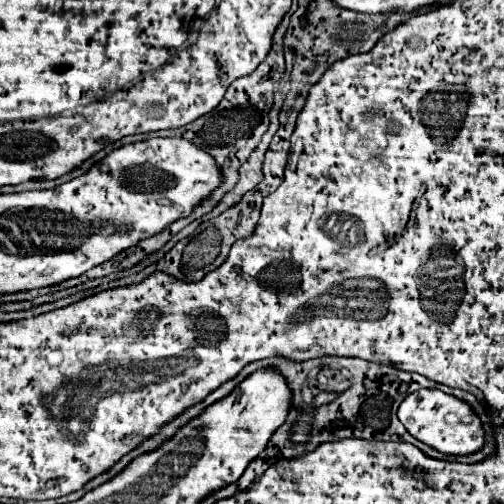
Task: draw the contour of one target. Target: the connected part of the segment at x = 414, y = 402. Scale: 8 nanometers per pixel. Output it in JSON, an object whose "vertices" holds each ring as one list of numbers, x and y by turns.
{"vertices":[[434,388,408,394,398,408,398,418,414,438,436,448,442,454,472,454,484,444,484,428,472,408,466,402]]}

